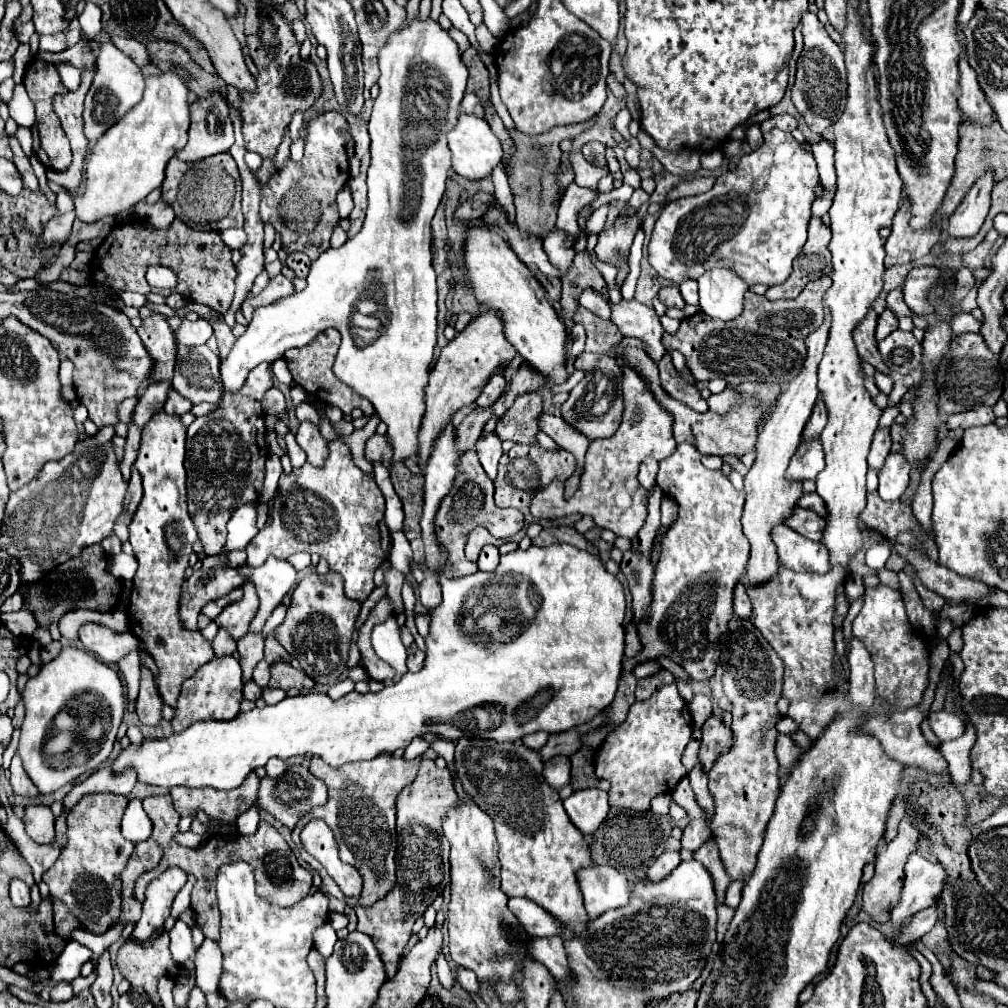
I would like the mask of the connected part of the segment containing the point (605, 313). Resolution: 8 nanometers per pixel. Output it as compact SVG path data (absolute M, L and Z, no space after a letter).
M586 289L582 295L580 295L580 305L594 311L596 315L600 315L602 319L610 319L610 305L604 301L602 295L598 295L596 291L592 289Z

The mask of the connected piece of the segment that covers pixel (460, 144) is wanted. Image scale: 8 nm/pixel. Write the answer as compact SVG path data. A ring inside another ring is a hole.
M462 113L458 119L458 125L448 133L448 147L452 151L452 169L466 179L488 177L492 173L492 169L496 165L500 165L502 155L504 155L502 145L498 141L498 137L492 133L486 119L480 119L476 115L468 115L468 113Z

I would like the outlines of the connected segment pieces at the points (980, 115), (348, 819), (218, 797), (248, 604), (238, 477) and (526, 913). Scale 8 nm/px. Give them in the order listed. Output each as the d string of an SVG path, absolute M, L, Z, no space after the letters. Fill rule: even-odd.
M958 25L958 35L960 35L960 43L962 43L962 57L958 57L958 69L960 69L958 105L960 105L964 115L972 117L980 125L986 125L986 123L990 123L992 107L990 107L990 103L986 103L986 95L984 95L980 83L978 83L978 75L976 75L976 71L970 67L970 63L966 59L964 33L962 33L960 25Z
M392 753L380 755L372 761L358 761L358 763L346 763L342 767L330 767L318 757L312 757L310 761L310 771L320 777L328 785L328 801L322 807L312 809L306 813L298 825L292 831L292 839L296 843L302 859L311 867L315 868L320 877L322 885L320 891L326 895L332 895L336 899L342 899L350 907L354 905L364 905L370 907L376 901L380 901L396 883L396 797L398 793L410 785L420 767L420 757L408 761L404 757L394 757ZM322 819L328 823L328 827L334 831L334 837L340 845L340 859L356 865L364 877L364 887L362 895L358 899L348 899L340 895L338 885L330 879L330 875L324 871L323 866L314 857L309 855L300 843L300 831L306 823Z
M254 771L248 775L242 787L232 791L218 791L218 789L188 789L188 787L174 787L170 789L172 805L180 817L196 815L202 809L210 819L220 823L234 823L248 807L256 801L256 793L260 787L260 778Z
M246 585L244 597L224 607L224 611L214 619L214 623L218 627L226 627L226 631L230 631L230 635L234 635L234 639L238 641L242 635L246 635L248 625L254 619L256 611L258 611L258 595L254 593L252 585Z
M260 363L248 373L244 387L238 395L224 395L216 411L188 427L186 447L186 487L188 487L188 509L192 513L198 537L204 551L220 551L224 545L226 521L244 503L256 503L264 481L266 461L266 425L262 413L262 397L272 387L272 375L268 363Z
M510 899L508 901L510 911L516 915L518 923L536 937L548 937L548 935L562 935L562 927L558 927L558 919L552 919L548 911L542 911L534 901L530 899Z

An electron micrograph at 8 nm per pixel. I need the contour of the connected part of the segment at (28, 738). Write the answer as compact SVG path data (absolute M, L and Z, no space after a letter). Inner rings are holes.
M74 645L62 647L56 659L42 665L38 675L30 677L26 681L26 687L22 691L22 701L24 701L26 715L24 715L24 723L22 723L22 729L20 729L18 755L22 757L22 763L24 763L24 769L26 769L28 777L32 779L32 783L38 787L38 791L42 795L54 793L56 789L68 785L70 781L84 775L86 771L98 769L108 759L108 755L112 753L112 745L116 741L116 731L118 731L118 727L122 723L124 707L126 707L126 703L124 703L124 687L122 687L122 681L120 681L118 673L114 669L110 669L106 663L98 661L88 651L82 651L82 649L74 647ZM84 691L98 695L98 699L106 701L106 707L110 707L112 725L110 725L110 731L108 731L108 739L106 739L106 743L102 743L102 747L98 747L98 751L94 751L94 755L90 755L90 759L86 759L86 763L82 763L82 767L46 767L46 759L42 759L42 743L44 743L48 725L52 723L56 713L62 707L66 707L70 697L80 695Z

